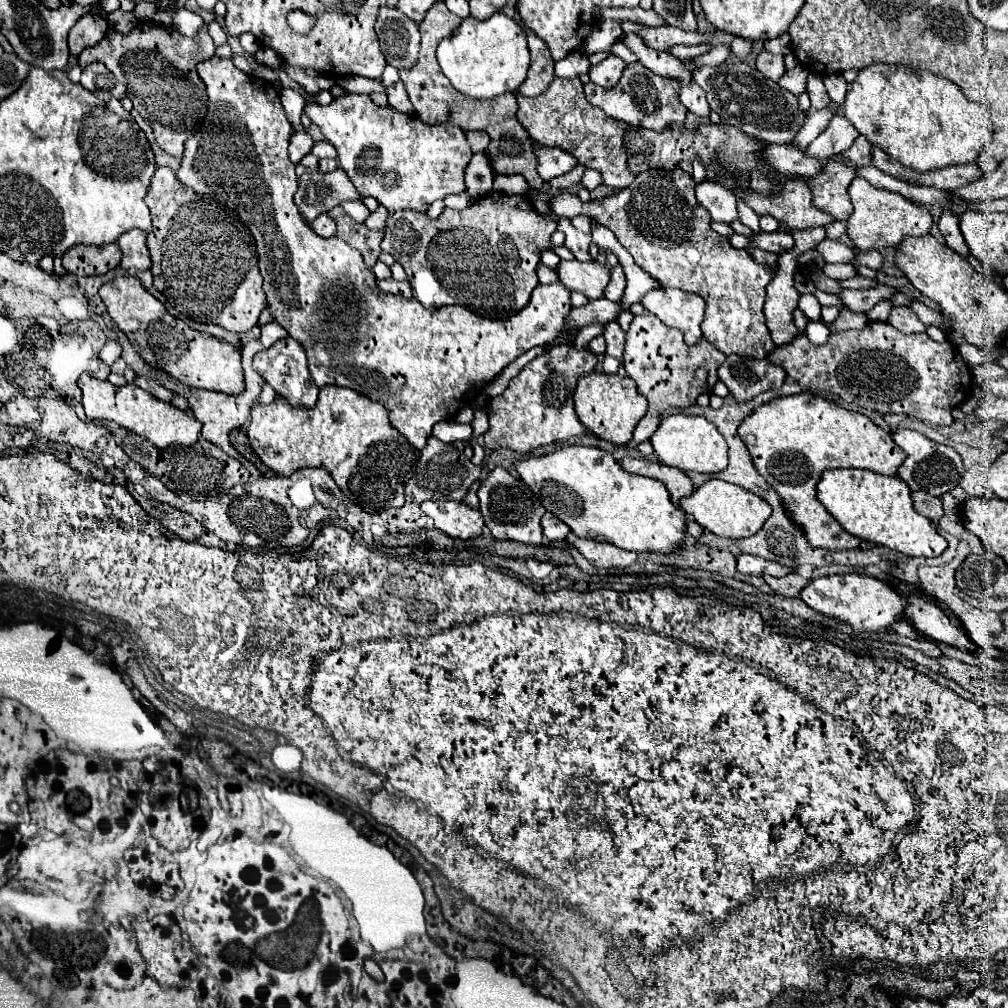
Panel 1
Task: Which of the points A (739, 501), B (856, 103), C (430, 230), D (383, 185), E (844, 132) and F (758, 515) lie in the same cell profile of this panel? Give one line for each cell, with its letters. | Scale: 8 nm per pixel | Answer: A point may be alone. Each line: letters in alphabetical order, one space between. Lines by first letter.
A F
B
C
D
E

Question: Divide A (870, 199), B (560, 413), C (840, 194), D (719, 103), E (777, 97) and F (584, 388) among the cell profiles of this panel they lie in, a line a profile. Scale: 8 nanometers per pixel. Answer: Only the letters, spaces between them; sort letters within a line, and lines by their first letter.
A
B
C
D E
F

